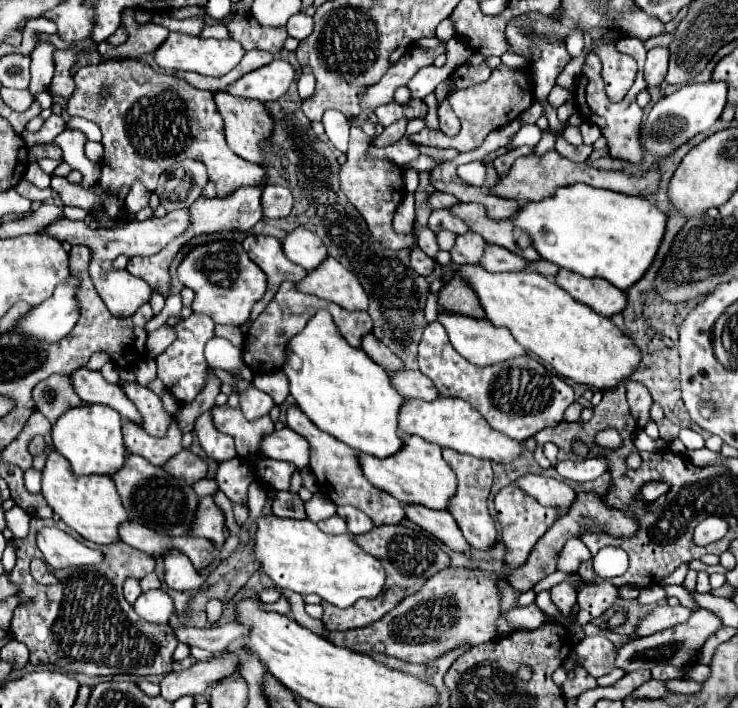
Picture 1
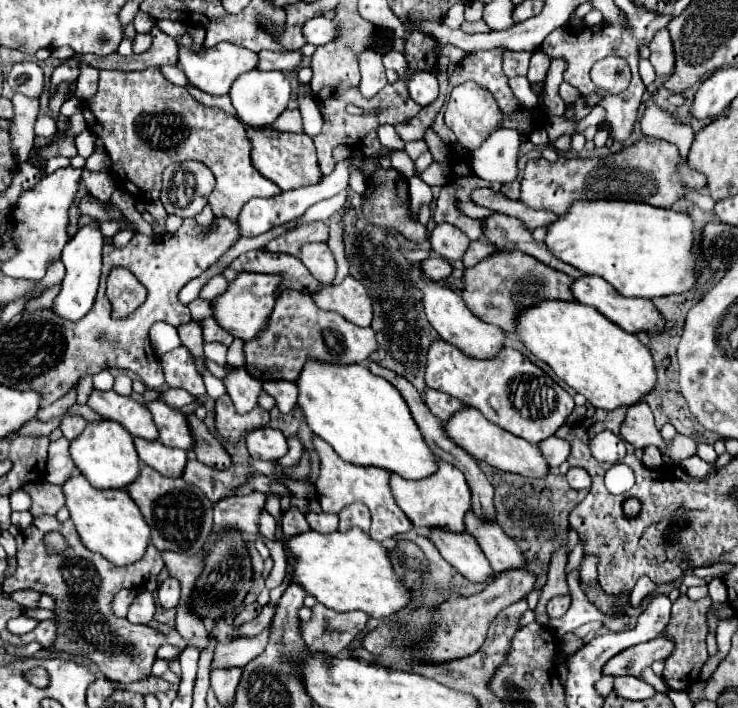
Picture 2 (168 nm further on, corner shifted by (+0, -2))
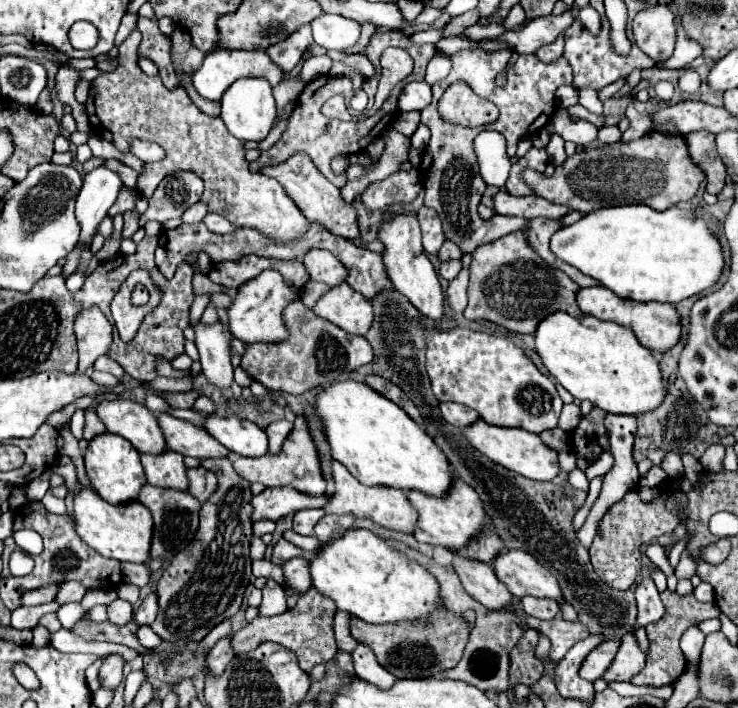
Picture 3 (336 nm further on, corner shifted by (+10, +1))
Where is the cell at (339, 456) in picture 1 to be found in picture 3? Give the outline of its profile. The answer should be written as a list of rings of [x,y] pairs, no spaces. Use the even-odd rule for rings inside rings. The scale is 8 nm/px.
[[[332,460],[332,478],[334,478],[336,490],[334,490],[334,494],[328,496],[328,502],[322,508],[326,514],[352,512],[356,518],[370,518],[372,522],[376,522],[378,526],[384,526],[388,530],[406,532],[406,534],[410,534],[414,530],[418,514],[416,514],[416,510],[412,510],[412,506],[402,490],[390,488],[390,486],[364,486],[346,470],[344,464],[340,464],[336,460]]]

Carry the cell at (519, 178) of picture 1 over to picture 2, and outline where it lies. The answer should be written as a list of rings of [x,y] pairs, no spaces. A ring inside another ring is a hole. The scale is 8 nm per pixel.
[[[642,137],[638,143],[624,147],[622,151],[602,159],[564,159],[556,163],[542,159],[528,161],[522,177],[520,201],[532,209],[548,209],[556,215],[566,213],[574,201],[608,199],[608,201],[638,201],[654,207],[672,207],[686,195],[686,187],[702,191],[706,187],[706,175],[682,163],[680,167],[678,147],[652,137]]]

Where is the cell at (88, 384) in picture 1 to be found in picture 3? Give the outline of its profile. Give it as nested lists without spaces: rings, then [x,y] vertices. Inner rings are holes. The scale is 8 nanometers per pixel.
[[[126,398],[102,400],[96,406],[96,414],[108,432],[130,440],[140,454],[164,452],[166,440],[160,432],[154,412],[150,412],[144,404]]]

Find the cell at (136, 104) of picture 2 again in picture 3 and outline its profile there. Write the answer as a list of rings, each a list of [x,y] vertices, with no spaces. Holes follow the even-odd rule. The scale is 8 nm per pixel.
[[[120,56],[114,72],[104,72],[90,82],[86,108],[90,112],[92,132],[112,142],[120,152],[130,152],[130,144],[136,138],[156,142],[166,150],[164,160],[144,164],[138,174],[136,192],[140,196],[150,198],[160,180],[172,170],[192,170],[206,184],[200,202],[208,206],[208,212],[220,214],[242,228],[258,228],[276,242],[290,242],[308,228],[308,220],[284,188],[276,180],[250,170],[244,142],[226,130],[220,116],[204,114],[182,86],[168,90],[160,78],[150,78],[142,70],[136,70],[134,56]]]

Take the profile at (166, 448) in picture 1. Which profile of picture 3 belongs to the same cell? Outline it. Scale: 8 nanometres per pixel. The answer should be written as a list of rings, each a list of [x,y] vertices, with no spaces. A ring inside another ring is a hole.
[[[164,450],[160,454],[140,454],[146,478],[152,486],[160,488],[188,488],[184,456],[174,450]]]

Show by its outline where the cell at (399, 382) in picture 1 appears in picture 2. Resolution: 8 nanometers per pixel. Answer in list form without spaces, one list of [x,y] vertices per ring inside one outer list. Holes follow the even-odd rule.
[[[426,389],[424,393],[424,401],[428,405],[428,409],[442,421],[448,421],[454,413],[458,413],[460,409],[464,409],[466,405],[446,393],[440,393],[440,391],[434,391],[434,389]]]

